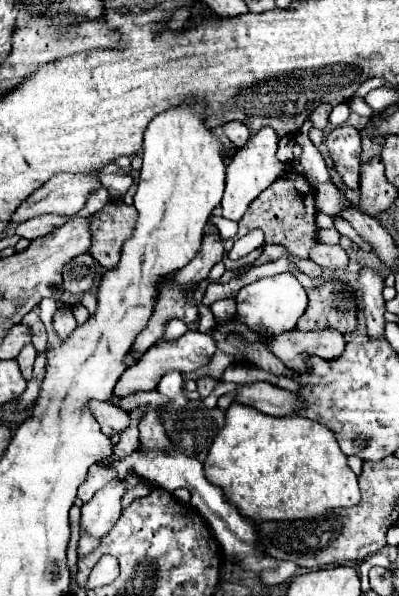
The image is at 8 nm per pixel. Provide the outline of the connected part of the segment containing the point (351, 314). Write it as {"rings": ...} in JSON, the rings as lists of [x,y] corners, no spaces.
{"rings":[[[329,279],[307,289],[307,295],[307,311],[297,321],[295,329],[317,331],[329,327],[341,335],[357,329],[357,297],[349,285],[339,279]]]}

